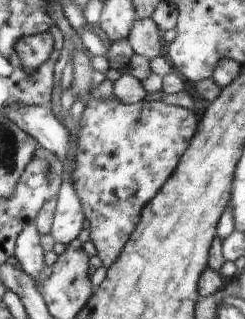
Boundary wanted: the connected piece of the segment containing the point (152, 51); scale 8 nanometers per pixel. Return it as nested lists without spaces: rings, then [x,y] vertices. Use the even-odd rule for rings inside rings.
[[[152,17],[137,19],[133,24],[132,30],[129,32],[127,41],[136,54],[150,61],[152,58],[162,54],[162,45],[164,45],[162,35],[163,32],[152,20]]]

